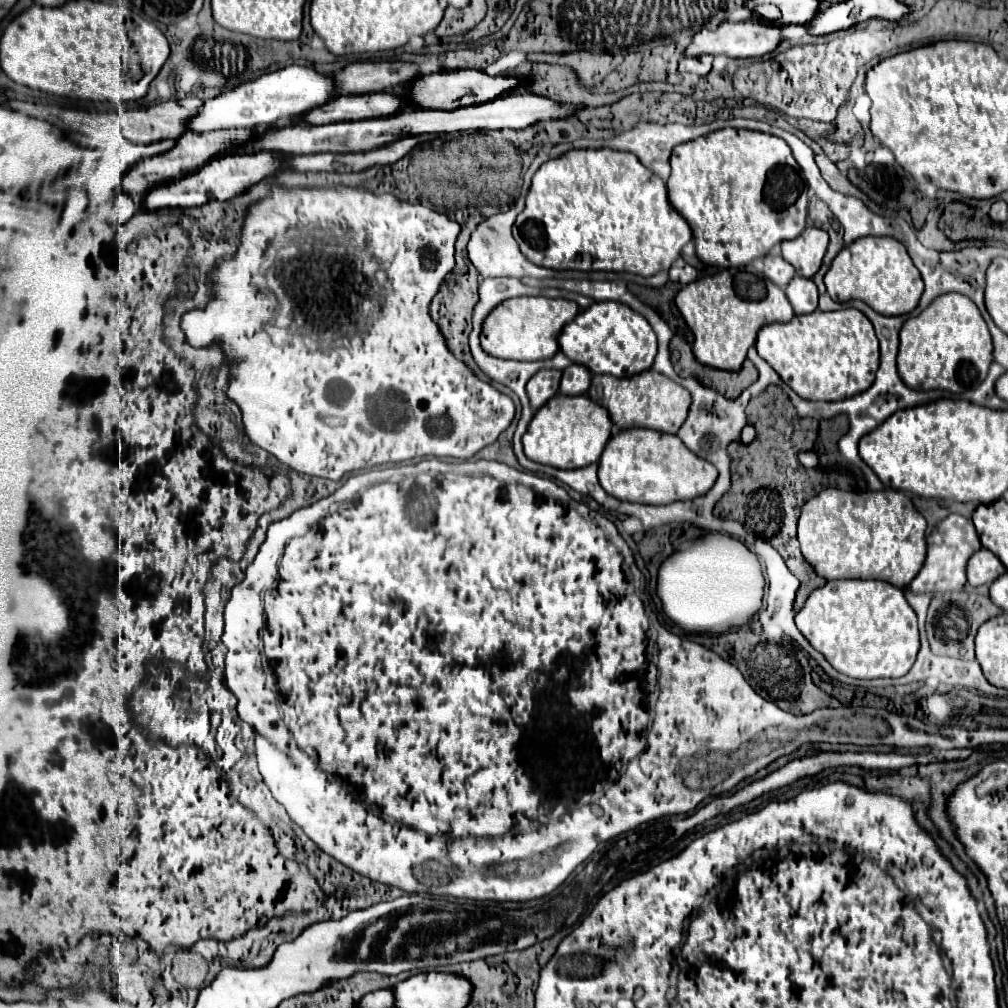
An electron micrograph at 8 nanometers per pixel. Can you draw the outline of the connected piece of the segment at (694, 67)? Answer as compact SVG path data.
M695 56L695 58L683 58L679 62L679 72L691 72L697 76L705 76L711 70L713 56Z

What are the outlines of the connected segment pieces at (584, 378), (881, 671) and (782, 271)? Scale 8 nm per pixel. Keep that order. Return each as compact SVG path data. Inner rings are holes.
M571 364L571 366L563 372L563 376L561 376L561 392L567 394L567 396L587 394L589 382L591 382L589 370L585 370L585 366Z
M831 580L823 588L811 592L803 608L795 616L795 624L809 644L821 652L827 662L841 674L861 680L873 678L899 678L905 676L919 650L917 616L907 604L903 590L881 580Z
M767 254L763 262L765 262L765 276L773 280L777 286L787 286L795 276L795 268L789 262L785 262L781 256Z

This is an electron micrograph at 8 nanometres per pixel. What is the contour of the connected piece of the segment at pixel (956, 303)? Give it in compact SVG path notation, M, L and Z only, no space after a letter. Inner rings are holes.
M945 294L937 296L929 308L903 324L897 370L911 390L949 390L963 394L985 380L993 362L991 352L991 334L977 306L961 294Z

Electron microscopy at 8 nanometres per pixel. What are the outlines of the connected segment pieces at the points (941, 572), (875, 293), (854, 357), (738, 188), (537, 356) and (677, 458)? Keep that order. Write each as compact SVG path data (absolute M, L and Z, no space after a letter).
M949 514L943 518L935 530L927 536L927 556L919 574L909 584L913 594L937 594L937 592L963 592L967 584L967 560L973 552L981 550L981 542L975 536L975 526L969 518L961 514Z
M867 236L845 246L835 256L829 272L825 274L825 286L835 302L847 302L857 298L885 316L899 316L911 312L919 304L919 298L923 294L921 274L911 262L907 248L899 240L889 236Z
M855 308L835 312L815 310L791 322L769 324L759 330L757 352L781 380L805 400L835 402L867 390L879 368L879 342L873 324Z
M723 128L697 140L679 144L671 154L667 198L691 226L697 256L709 266L745 266L755 258L763 258L775 244L797 238L805 230L807 218L807 206L797 206L803 190L805 182L799 176L799 166L791 154L791 148L785 140L771 134Z
M521 296L501 302L485 318L479 340L487 354L505 360L535 362L553 358L559 350L557 338L565 324L569 324L579 312L579 306L563 298L543 298L543 296Z
M649 428L621 430L607 442L599 460L599 484L617 500L637 504L671 504L707 494L717 480L711 462L695 456L677 436Z

